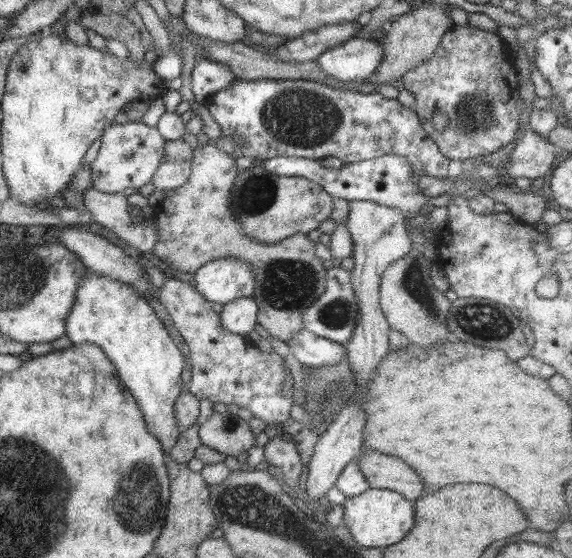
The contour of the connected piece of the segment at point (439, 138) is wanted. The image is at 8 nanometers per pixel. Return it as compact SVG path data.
M469 24L464 26L452 25L447 31L444 32L444 36L441 38L437 49L433 52L433 55L429 60L421 62L417 67L413 67L412 70L405 72L401 76L401 81L403 81L404 90L407 90L415 100L413 110L415 114L419 117L421 121L421 127L431 139L433 139L434 144L438 147L440 154L451 161L467 161L474 160L477 161L480 158L485 158L489 156L490 153L495 153L499 148L505 147L509 142L515 139L515 130L518 126L517 119L519 118L520 110L517 109L518 88L520 85L520 79L518 77L518 72L514 64L515 57L510 57L504 48L502 48L502 41L498 38L495 33L486 32L480 30L479 28L474 28Z

